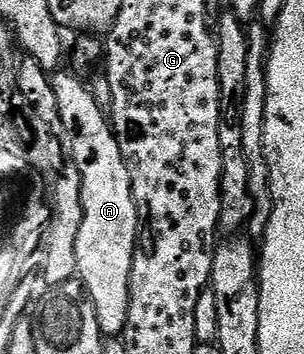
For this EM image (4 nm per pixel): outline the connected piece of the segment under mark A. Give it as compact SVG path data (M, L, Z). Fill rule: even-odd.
M61 70L51 77L51 86L57 98L58 114L64 127L63 139L68 142L67 155L78 166L80 171L80 201L84 203L84 215L80 217L80 229L76 231L76 270L78 279L84 284L95 308L95 317L101 335L106 338L121 335L129 314L130 270L136 249L136 203L132 193L132 183L122 150L112 131L109 117L100 109L96 96L79 80L79 75L71 76L67 70Z

